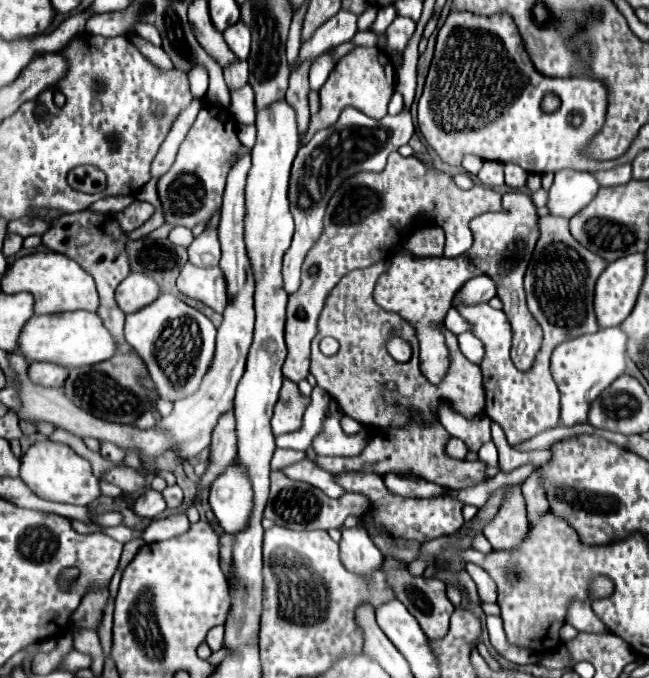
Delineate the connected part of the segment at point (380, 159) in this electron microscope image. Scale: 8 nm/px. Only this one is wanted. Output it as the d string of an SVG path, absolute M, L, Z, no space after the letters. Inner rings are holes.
M348 107L340 113L340 119L332 127L318 131L308 145L300 147L292 165L290 191L288 191L290 211L296 223L296 231L292 245L284 255L284 265L282 265L286 293L294 293L300 287L302 261L324 231L324 211L330 197L340 187L340 183L344 183L344 179L360 171L374 171L374 173L382 171L388 155L392 151L398 151L398 147L406 145L412 133L414 133L414 123L408 109L402 109L394 117L386 115L384 119L372 119L360 113L358 109Z

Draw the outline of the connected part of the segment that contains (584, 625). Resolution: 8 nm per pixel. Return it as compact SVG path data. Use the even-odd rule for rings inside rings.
M572 601L568 603L568 615L566 623L576 627L578 631L590 631L590 633L602 633L606 631L604 623L596 617L588 601Z

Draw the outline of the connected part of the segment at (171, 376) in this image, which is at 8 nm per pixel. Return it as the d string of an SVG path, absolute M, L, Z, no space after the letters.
M162 293L154 303L132 315L126 315L124 335L146 363L158 395L172 403L198 391L214 359L216 327L198 309L186 305L172 293Z

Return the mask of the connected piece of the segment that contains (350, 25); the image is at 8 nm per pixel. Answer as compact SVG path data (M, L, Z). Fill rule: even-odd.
M340 9L322 27L318 27L316 33L308 41L302 43L298 63L306 61L306 59L316 59L324 51L350 41L354 37L354 33L356 33L356 15L346 9Z

